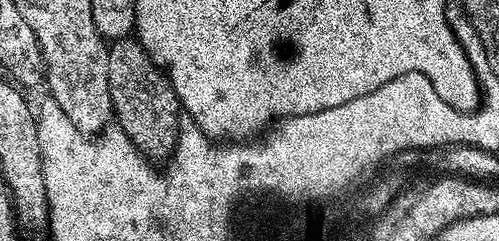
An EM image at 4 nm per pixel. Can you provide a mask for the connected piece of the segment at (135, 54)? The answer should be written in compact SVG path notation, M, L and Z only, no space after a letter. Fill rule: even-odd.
M135 38L111 41L108 50L108 77L110 78L110 98L115 123L132 139L132 145L143 152L149 160L160 162L173 155L176 143L180 140L182 127L182 109L174 86L168 80L168 73L158 67L146 54L146 50Z

